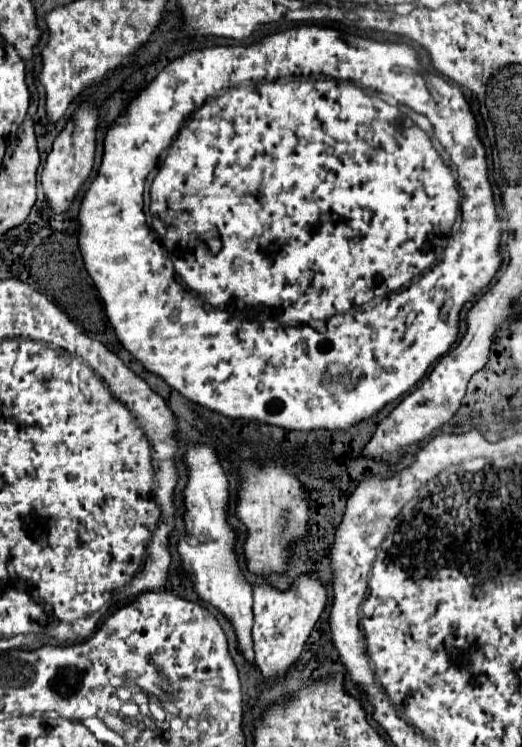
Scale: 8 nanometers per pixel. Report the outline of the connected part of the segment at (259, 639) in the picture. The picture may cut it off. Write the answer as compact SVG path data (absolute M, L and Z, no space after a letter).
M303 573L299 575L297 583L291 589L277 589L271 583L261 583L253 591L253 643L255 643L255 663L267 677L285 675L289 667L297 661L303 651L303 645L321 617L327 605L327 589L317 573Z

